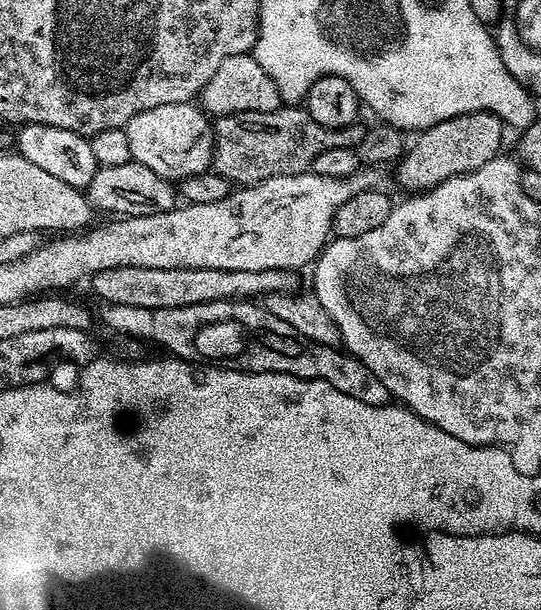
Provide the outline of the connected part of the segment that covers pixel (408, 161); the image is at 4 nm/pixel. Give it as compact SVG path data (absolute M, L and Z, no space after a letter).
M474 111L449 117L437 125L418 132L415 144L404 150L397 163L399 183L407 193L422 193L465 173L481 169L489 161L500 158L505 124L494 111Z

